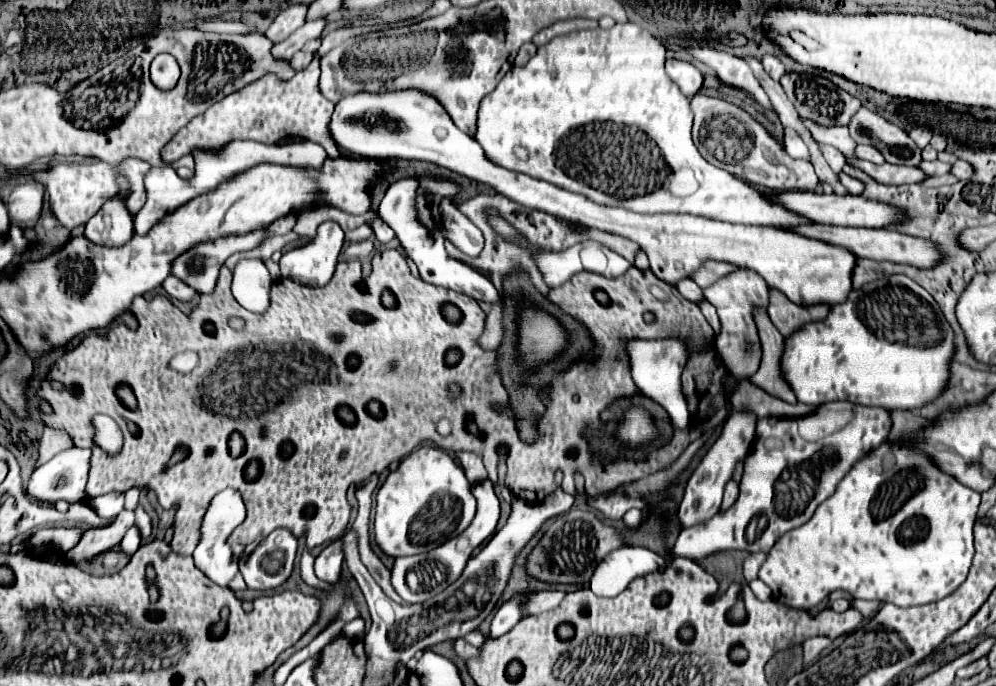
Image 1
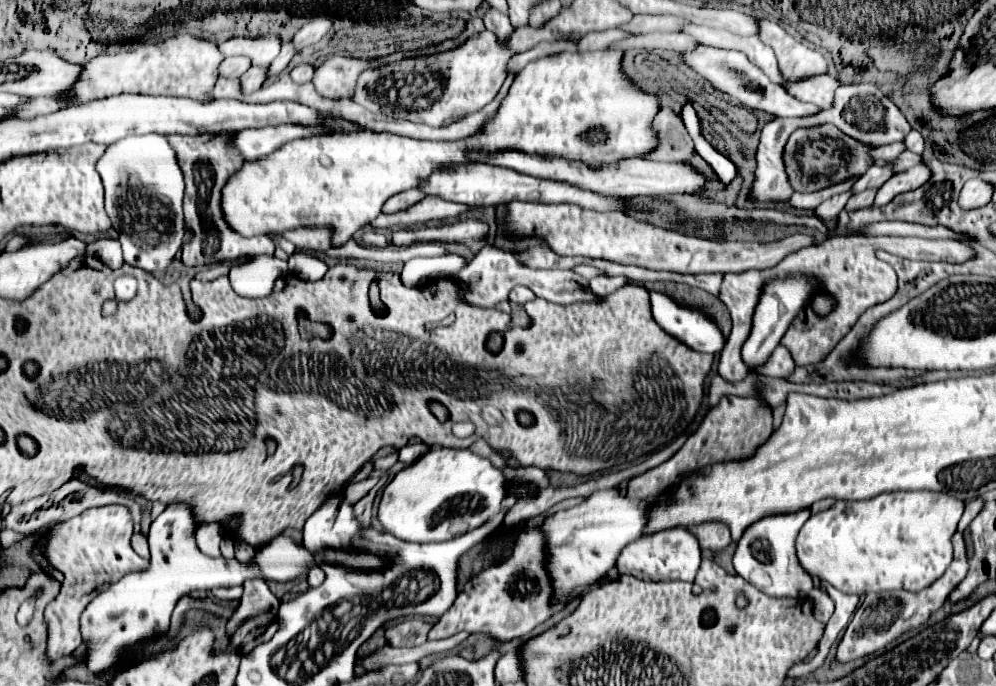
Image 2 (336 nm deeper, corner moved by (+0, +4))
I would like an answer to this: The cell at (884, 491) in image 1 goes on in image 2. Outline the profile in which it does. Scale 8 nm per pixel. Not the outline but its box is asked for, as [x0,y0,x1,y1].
[797,491,963,593]

